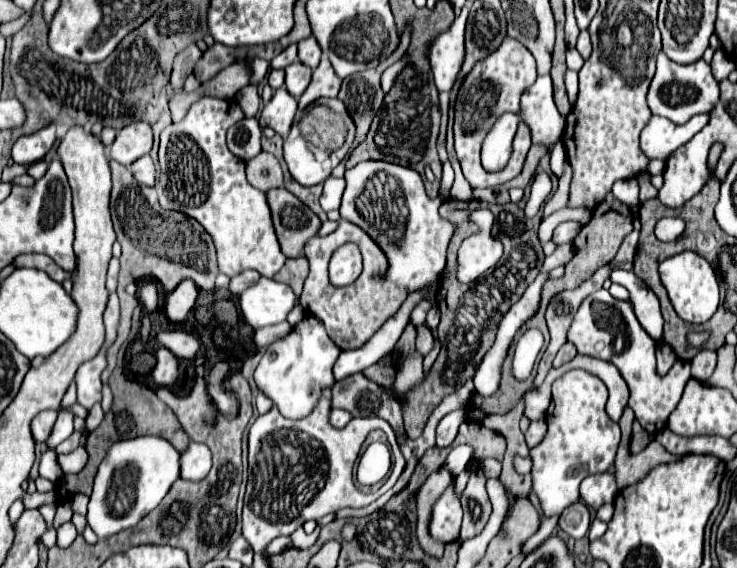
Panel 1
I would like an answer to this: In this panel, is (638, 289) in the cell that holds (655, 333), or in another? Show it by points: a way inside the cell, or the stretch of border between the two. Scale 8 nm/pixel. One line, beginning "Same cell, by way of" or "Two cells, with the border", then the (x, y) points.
Same cell, by way of (646, 311)

